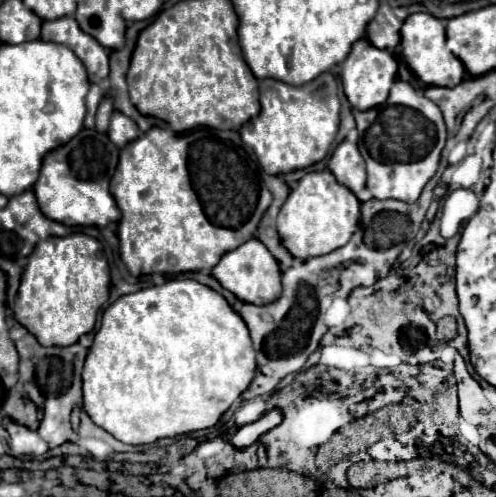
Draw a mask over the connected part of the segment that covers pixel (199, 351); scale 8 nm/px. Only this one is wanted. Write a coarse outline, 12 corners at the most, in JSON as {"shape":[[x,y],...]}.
{"shape":[[193,279],[103,311],[83,409],[129,445],[213,427],[257,369]]}

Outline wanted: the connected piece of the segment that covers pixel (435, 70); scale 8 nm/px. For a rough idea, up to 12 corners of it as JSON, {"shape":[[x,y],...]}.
{"shape":[[413,13],[401,55],[425,85],[453,87],[465,67],[447,47],[449,19]]}

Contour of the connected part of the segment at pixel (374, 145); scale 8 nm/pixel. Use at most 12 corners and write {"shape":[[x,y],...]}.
{"shape":[[395,81],[357,113],[367,185],[415,203],[445,145],[439,107]]}

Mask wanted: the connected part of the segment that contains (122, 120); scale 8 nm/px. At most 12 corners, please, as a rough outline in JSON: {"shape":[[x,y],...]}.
{"shape":[[113,111],[109,139],[123,147],[141,135],[137,123]]}

